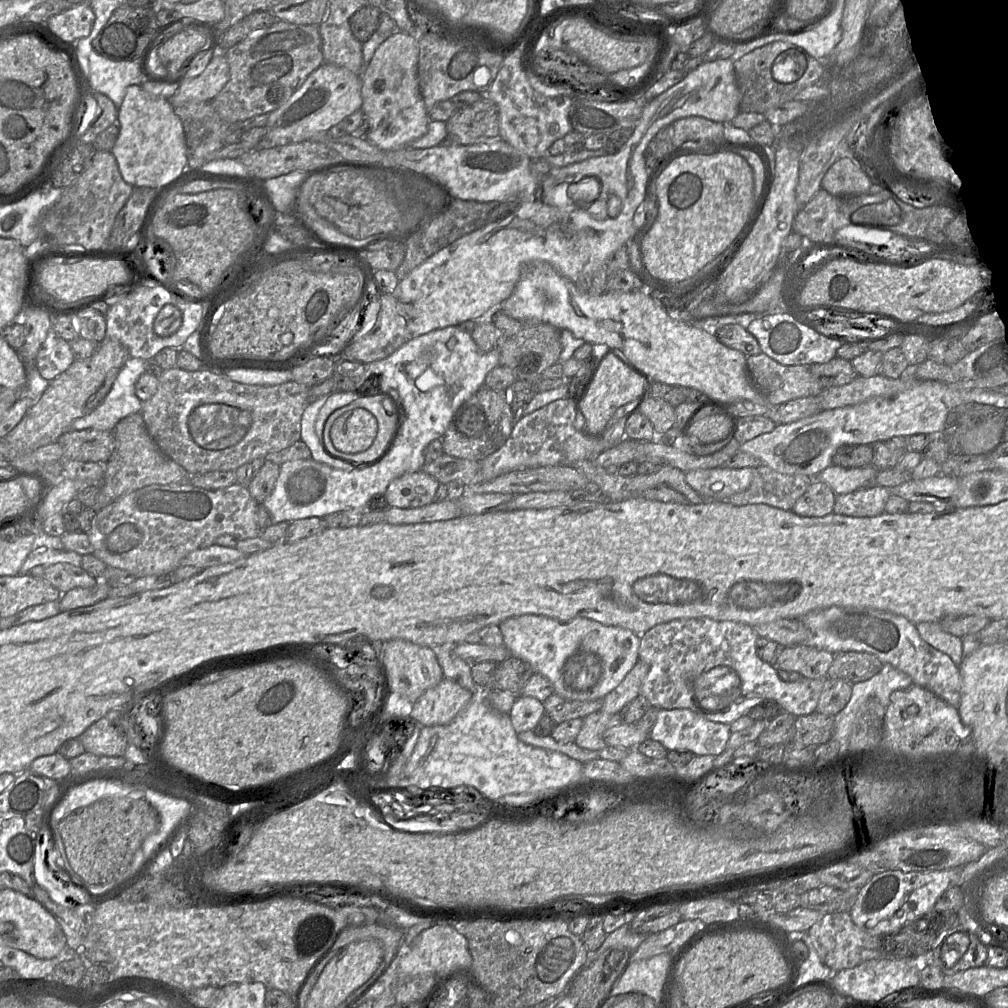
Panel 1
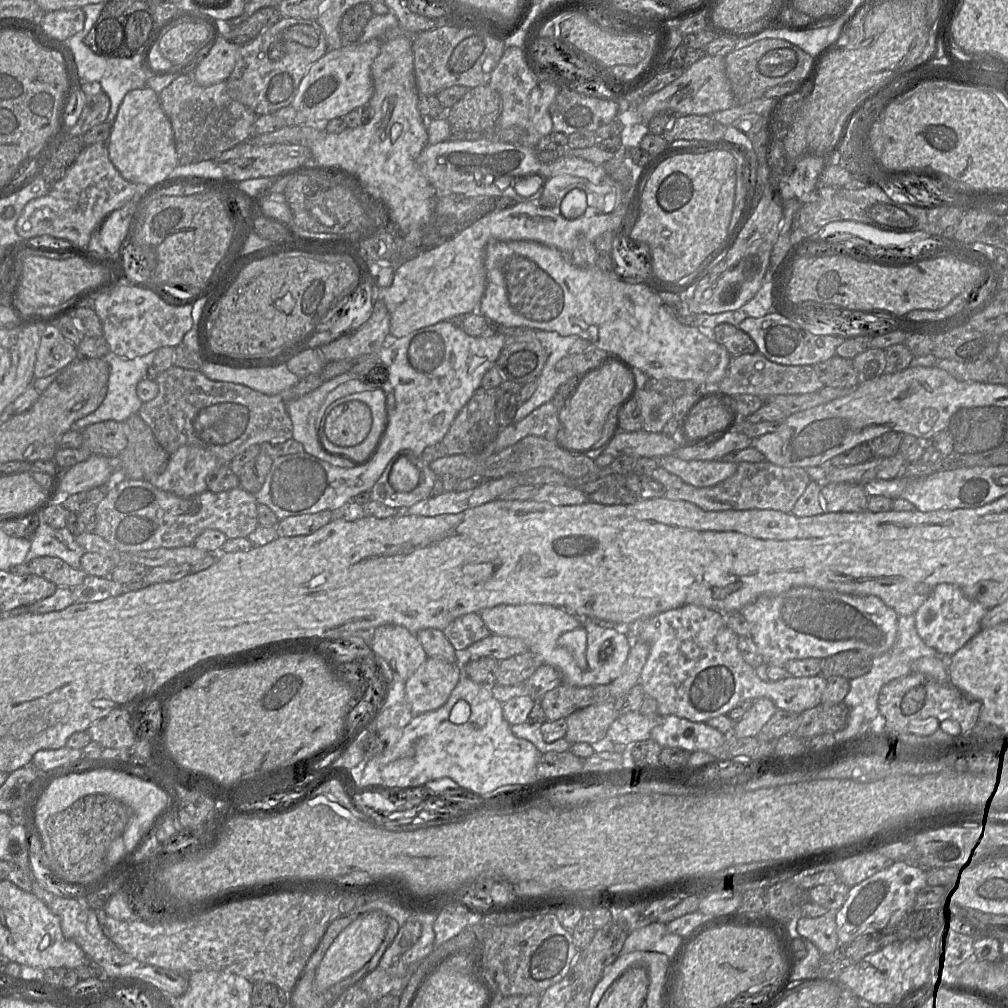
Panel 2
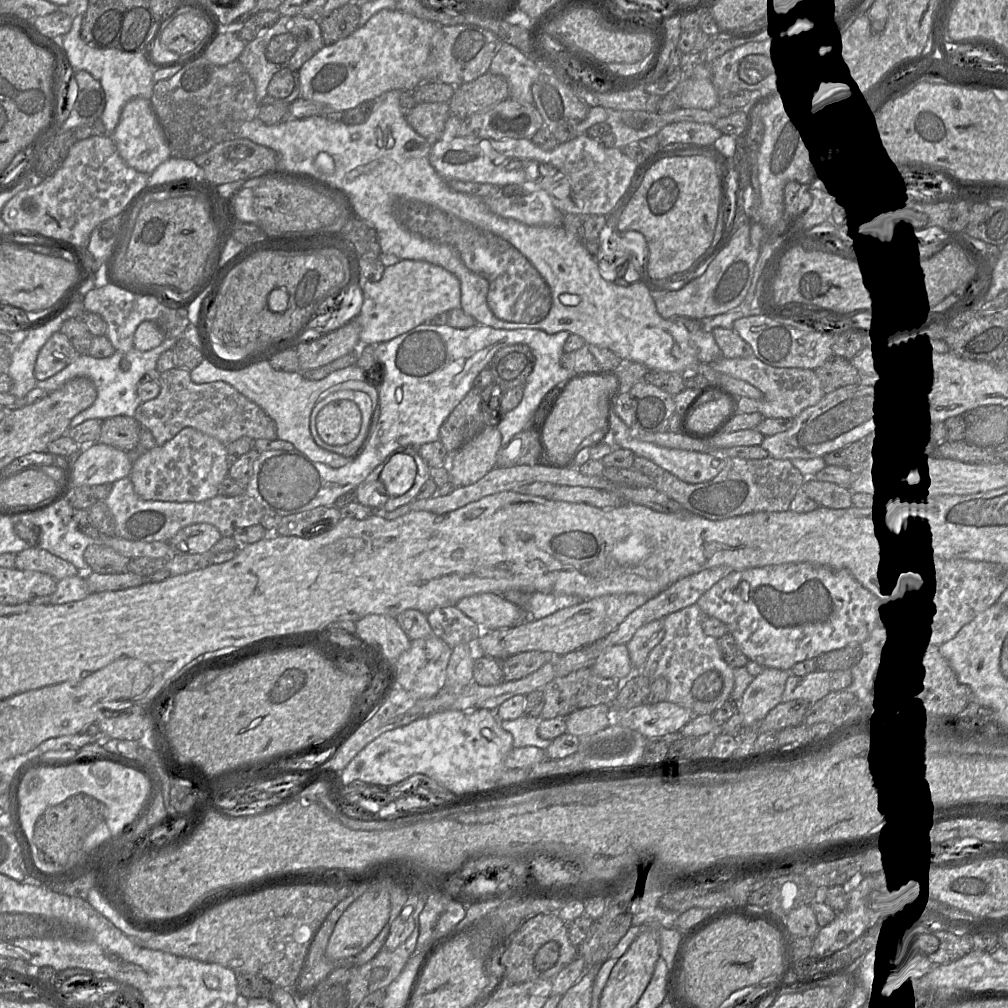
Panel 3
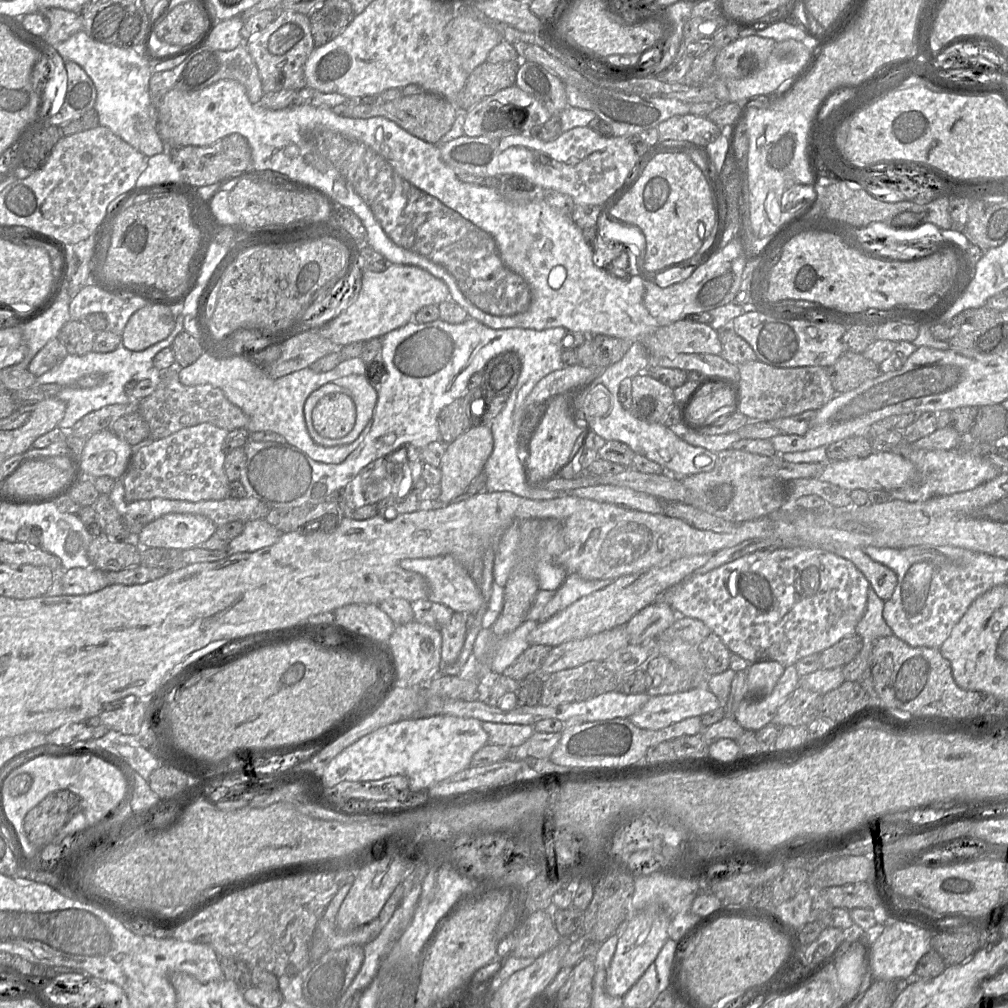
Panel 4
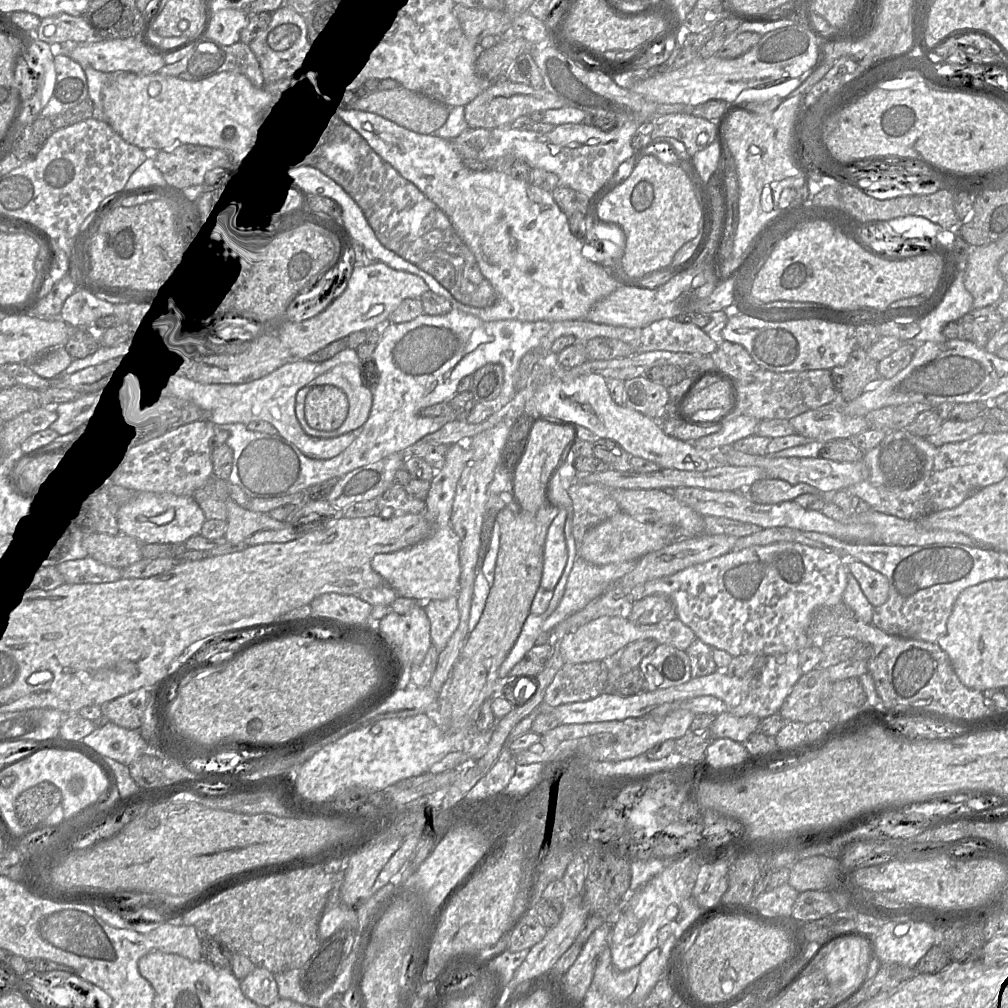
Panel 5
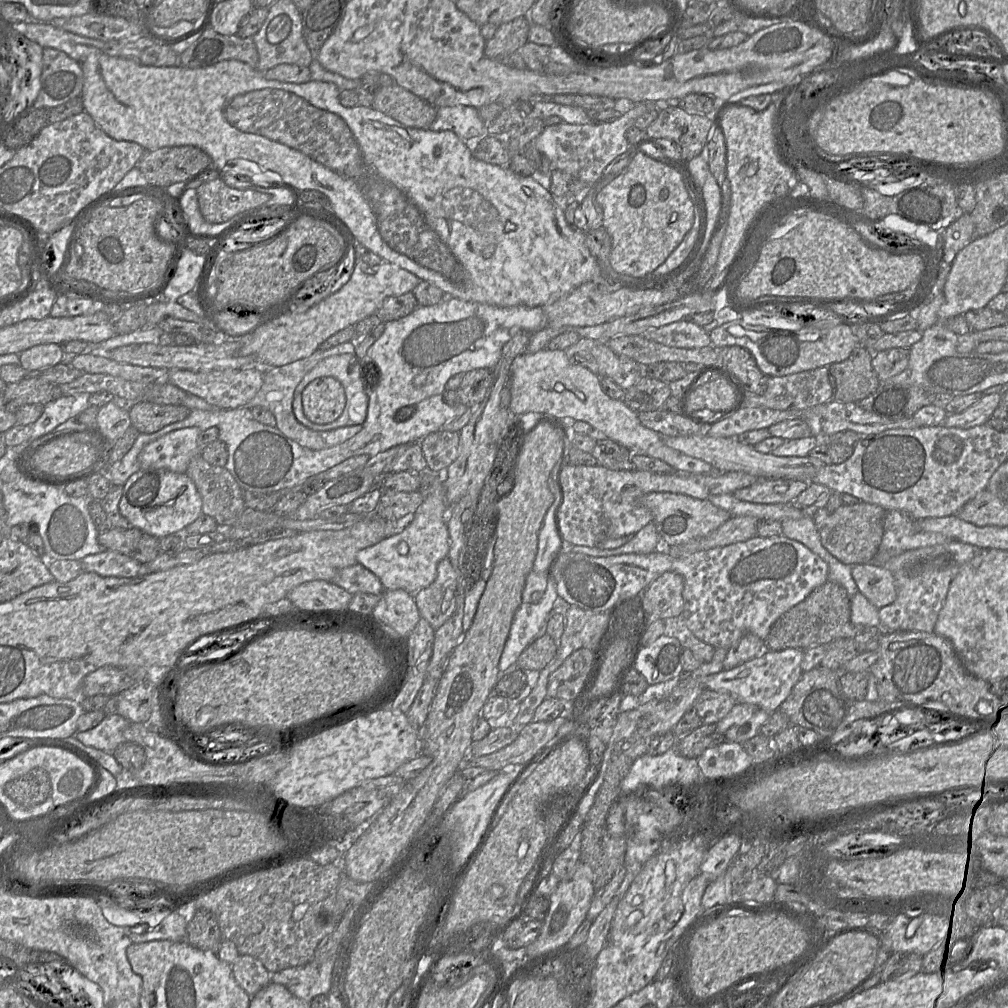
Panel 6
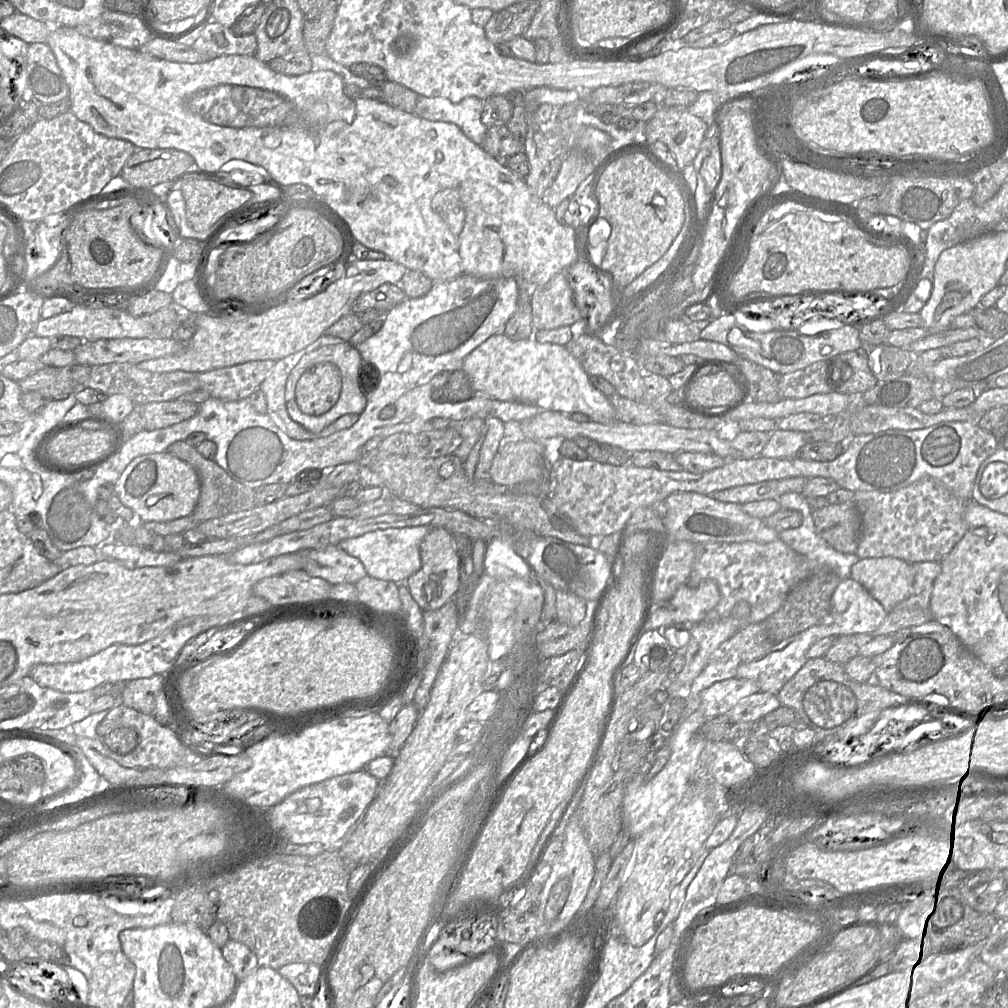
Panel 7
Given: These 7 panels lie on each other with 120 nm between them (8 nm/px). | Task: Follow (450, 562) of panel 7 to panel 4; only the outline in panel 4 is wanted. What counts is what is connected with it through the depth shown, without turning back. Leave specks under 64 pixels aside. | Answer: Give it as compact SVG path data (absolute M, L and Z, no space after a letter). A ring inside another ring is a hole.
M454 612L450 622L440 629L443 665L451 665L457 660L463 648L467 632L467 615Z

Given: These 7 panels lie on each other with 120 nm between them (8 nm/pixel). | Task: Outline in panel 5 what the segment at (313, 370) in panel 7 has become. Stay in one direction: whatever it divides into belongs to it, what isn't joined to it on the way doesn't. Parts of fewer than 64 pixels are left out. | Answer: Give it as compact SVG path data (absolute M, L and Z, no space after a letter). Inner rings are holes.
M334 384L313 387L305 400L308 424L317 430L332 431L339 428L349 412L346 392Z

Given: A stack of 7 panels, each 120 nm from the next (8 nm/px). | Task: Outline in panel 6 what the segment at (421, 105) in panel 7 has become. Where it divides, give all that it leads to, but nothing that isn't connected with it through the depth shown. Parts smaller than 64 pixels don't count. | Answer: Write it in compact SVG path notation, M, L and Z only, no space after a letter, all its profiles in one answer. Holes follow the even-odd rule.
M467 105L437 107L437 117L429 129L453 131L470 150L473 150L485 136L490 134L478 109Z

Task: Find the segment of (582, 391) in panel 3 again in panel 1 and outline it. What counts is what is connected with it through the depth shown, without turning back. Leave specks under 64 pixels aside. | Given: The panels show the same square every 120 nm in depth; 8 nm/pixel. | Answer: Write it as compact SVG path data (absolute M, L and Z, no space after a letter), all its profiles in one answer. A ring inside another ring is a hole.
M614 352L607 354L579 403L580 412L577 413L576 425L581 429L580 423L583 423L587 431L600 436L607 429L607 423L614 412L620 406L645 394L647 387L648 378L642 376L633 365L625 363Z

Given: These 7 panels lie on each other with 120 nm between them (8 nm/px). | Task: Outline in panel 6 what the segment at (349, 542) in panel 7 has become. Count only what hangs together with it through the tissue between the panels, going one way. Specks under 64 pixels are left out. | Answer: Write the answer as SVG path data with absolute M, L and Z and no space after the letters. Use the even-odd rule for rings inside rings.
M447 469L438 472L434 483L430 485L430 492L425 494L423 503L413 517L404 522L402 530L358 551L357 562L378 577L384 590L402 589L415 595L435 580L438 563L448 556L450 549L448 505L444 490L446 479Z

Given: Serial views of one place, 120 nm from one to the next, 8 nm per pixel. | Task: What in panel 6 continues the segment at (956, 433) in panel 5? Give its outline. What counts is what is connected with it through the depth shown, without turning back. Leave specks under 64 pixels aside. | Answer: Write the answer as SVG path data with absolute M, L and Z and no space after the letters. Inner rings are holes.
M1001 393L984 395L978 403L965 411L955 415L947 415L942 425L968 429L986 424L998 407L1000 400Z

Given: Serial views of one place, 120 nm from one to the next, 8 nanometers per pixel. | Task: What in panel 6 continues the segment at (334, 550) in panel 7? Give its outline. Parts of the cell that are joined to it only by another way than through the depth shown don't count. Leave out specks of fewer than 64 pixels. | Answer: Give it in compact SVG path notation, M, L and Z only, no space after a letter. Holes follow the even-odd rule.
M358 562L341 569L330 582L345 589L351 595L356 593L382 594L384 591L378 577Z

